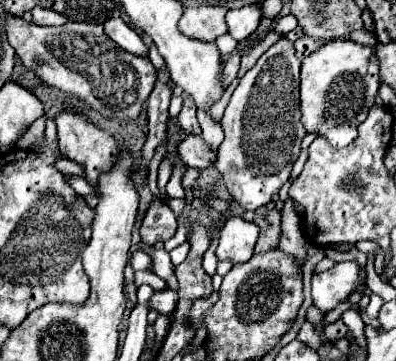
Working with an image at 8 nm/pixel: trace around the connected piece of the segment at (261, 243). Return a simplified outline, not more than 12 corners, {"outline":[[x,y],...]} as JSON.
{"outline":[[277,208],[255,210],[259,240],[255,254],[271,252],[281,240]]}

